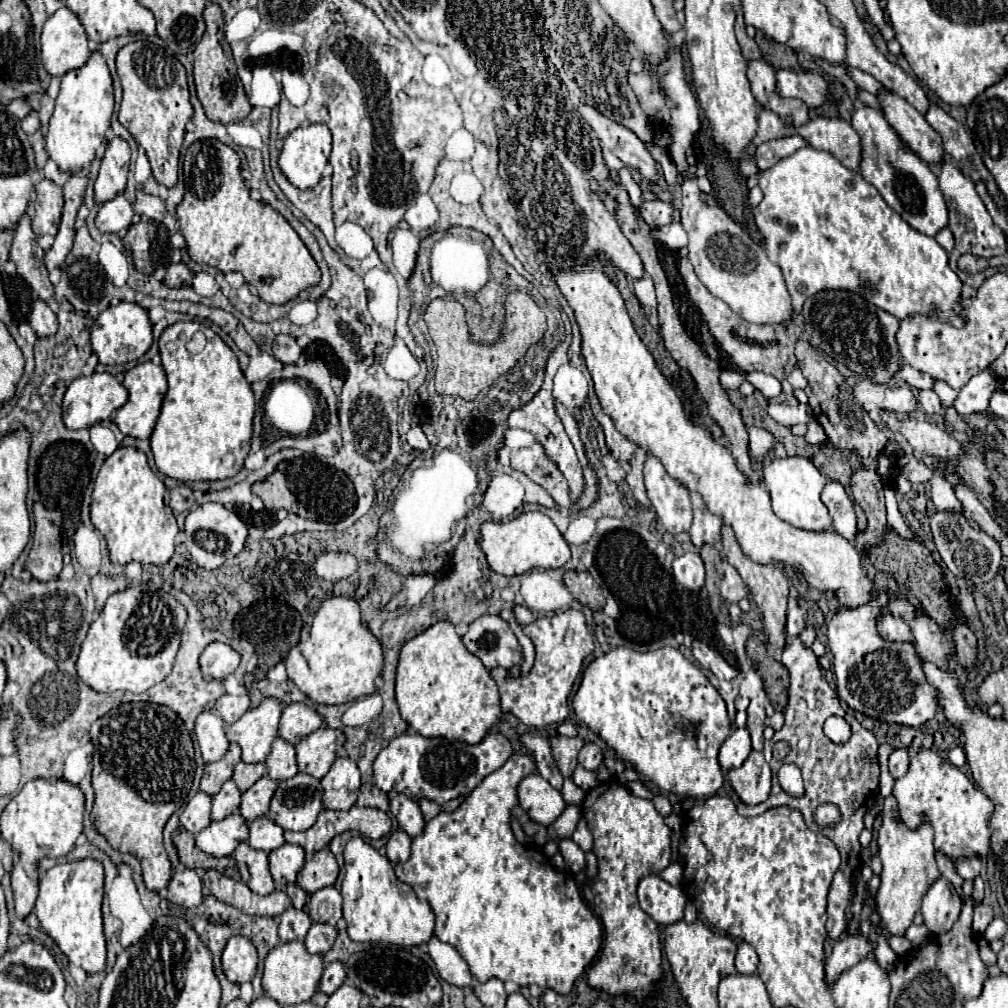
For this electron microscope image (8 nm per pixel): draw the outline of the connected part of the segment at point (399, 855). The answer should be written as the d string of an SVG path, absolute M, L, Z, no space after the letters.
M404 830L394 832L388 838L388 844L386 844L386 856L388 856L388 860L392 864L406 862L410 858L410 842L412 842L412 838Z

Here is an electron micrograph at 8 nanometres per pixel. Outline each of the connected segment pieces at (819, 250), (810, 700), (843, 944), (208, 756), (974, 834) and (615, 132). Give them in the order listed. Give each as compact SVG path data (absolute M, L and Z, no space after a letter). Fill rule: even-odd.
M800 148L800 150L794 152L792 156L780 160L776 166L764 170L762 176L760 176L758 186L760 186L762 192L764 192L764 200L754 208L754 220L756 220L756 226L758 226L758 230L762 232L762 236L764 236L764 240L766 240L766 254L768 254L768 258L770 258L776 266L780 266L782 274L784 274L784 280L786 280L788 292L790 292L790 296L792 296L792 306L794 306L794 312L796 312L796 314L800 314L802 304L804 304L804 300L806 300L808 296L812 296L812 294L816 294L816 292L828 288L828 290L852 290L852 292L860 294L862 298L866 298L868 302L876 304L878 308L890 312L890 314L896 316L898 320L904 320L906 316L912 316L912 314L926 314L926 316L938 314L940 320L944 320L944 322L948 322L948 324L952 324L952 326L956 326L956 328L962 328L962 326L966 324L964 314L962 314L962 304L960 304L960 300L962 300L962 282L960 282L960 278L956 276L956 272L952 272L950 266L948 266L948 252L946 252L932 236L926 236L926 234L914 230L908 222L904 222L904 220L884 202L884 198L878 194L878 190L876 190L872 184L868 184L858 172L848 170L848 168L846 168L844 164L840 164L832 154L828 154L828 152L824 152L824 150L816 150L816 148Z
M788 638L788 648L784 648L782 654L782 664L788 668L790 683L788 687L788 706L784 710L784 726L782 730L778 730L774 734L772 740L764 742L764 756L772 768L772 792L768 796L766 802L756 804L756 806L748 806L748 804L738 804L738 812L742 816L758 816L762 814L766 808L774 808L774 806L792 806L798 808L804 814L804 820L808 822L808 828L814 832L820 832L824 836L828 836L840 850L842 856L842 864L840 870L836 872L832 886L830 886L830 894L828 894L828 922L826 922L826 934L832 940L838 940L844 932L846 932L846 906L852 898L852 884L856 880L856 874L860 870L860 842L858 836L864 830L864 814L866 810L872 806L876 794L878 794L878 742L874 738L874 734L866 728L860 726L860 722L856 722L852 712L846 712L842 708L840 698L836 696L836 690L830 688L830 684L822 678L822 670L818 664L816 654L810 648L804 648L804 644L800 642L800 638ZM828 716L842 716L850 722L852 726L852 738L844 744L834 744L830 738L826 738L826 734L822 732L824 720ZM778 740L786 740L790 744L790 754L782 760L782 762L792 762L802 770L802 778L804 778L804 796L794 798L786 792L782 792L780 784L778 784L778 766L780 762L772 758L772 744ZM824 802L834 802L840 806L842 810L842 820L834 826L818 826L812 818L812 810Z
M846 936L844 940L838 940L832 954L826 958L826 984L832 986L844 970L856 966L868 952L872 952L872 944L860 936Z
M202 712L196 720L196 736L204 756L204 762L216 762L228 752L228 738L224 732L224 720L214 712Z
M922 750L910 758L910 770L894 784L894 796L898 800L902 822L916 830L922 824L934 828L934 848L946 854L952 862L958 858L980 856L990 850L988 818L992 816L992 800L954 764L946 762L932 750Z
M582 102L578 104L578 112L598 134L604 148L610 148L620 160L624 160L628 166L640 170L648 180L658 182L656 162L650 156L646 144L632 130L624 128L622 124L616 124L614 120L596 112L596 108L582 104Z

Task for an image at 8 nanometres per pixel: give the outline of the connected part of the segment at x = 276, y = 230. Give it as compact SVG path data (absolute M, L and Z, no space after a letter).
M216 138L194 142L184 158L184 180L186 194L184 202L178 206L176 216L180 222L180 232L186 238L188 254L198 264L208 264L220 272L240 272L250 286L258 290L258 296L270 304L286 304L296 298L302 290L312 288L320 282L320 268L296 230L288 220L274 210L270 204L252 200L248 186L240 174L240 156L230 146L222 144Z

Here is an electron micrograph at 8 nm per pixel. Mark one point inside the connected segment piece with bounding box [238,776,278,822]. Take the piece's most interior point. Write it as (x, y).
(255, 800)

